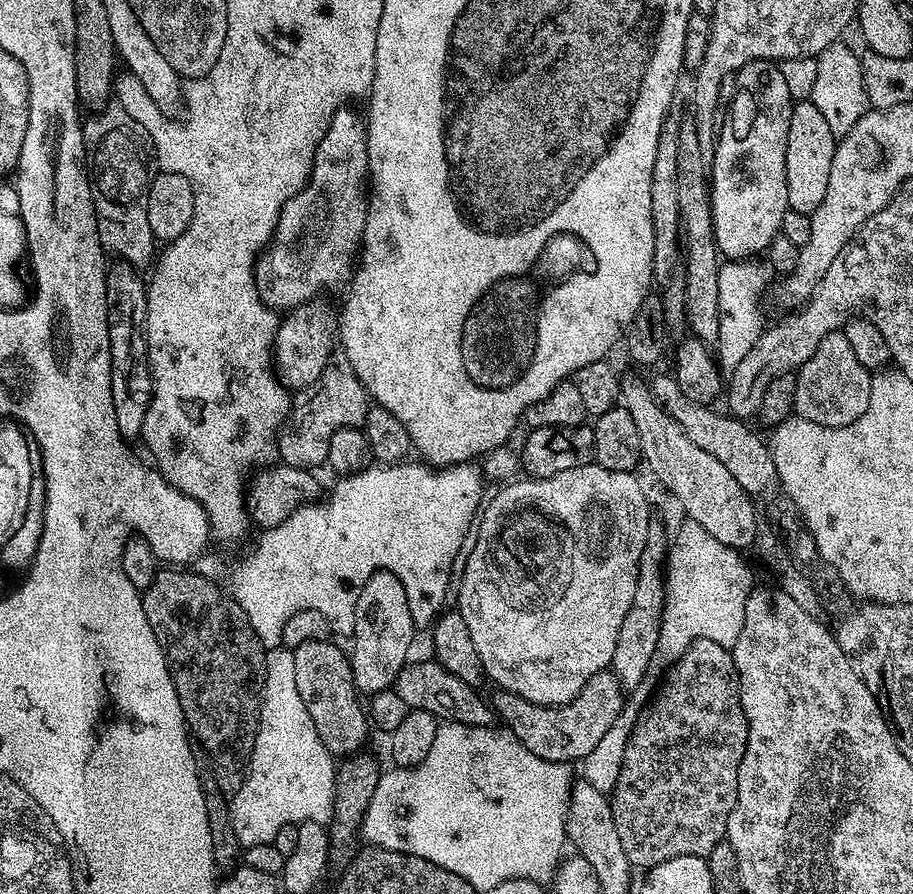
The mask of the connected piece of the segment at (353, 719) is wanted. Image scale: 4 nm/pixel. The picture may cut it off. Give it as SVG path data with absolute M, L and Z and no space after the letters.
M331 639L314 640L302 642L294 649L294 671L296 681L298 681L298 694L302 702L306 702L306 710L310 718L314 718L314 730L318 730L318 738L328 747L329 752L336 758L347 758L359 753L360 748L368 740L368 728L370 729L370 717L365 705L359 704L356 683L352 678L352 661L349 653L344 652L336 644L331 644Z

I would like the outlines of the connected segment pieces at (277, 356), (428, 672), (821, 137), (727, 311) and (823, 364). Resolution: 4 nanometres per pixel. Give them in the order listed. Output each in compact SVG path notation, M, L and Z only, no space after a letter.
M308 301L289 309L281 319L273 344L273 363L281 381L292 390L299 390L316 382L331 363L334 334L330 332L330 316L319 301Z
M435 658L420 660L417 664L408 662L397 675L394 690L408 709L426 710L437 721L453 724L469 724L470 726L489 727L493 723L494 713L489 701L476 693L477 689L471 684L462 682L462 678L454 678L450 670L446 670Z
M811 99L792 105L790 134L786 134L786 194L788 207L811 217L826 198L826 182L830 182L830 162L834 162L834 150L838 138L830 134L826 118L818 111Z
M760 258L728 260L721 263L718 274L718 338L714 345L715 355L721 369L730 370L746 358L746 350L752 349L766 327L760 313L760 299L768 288L768 279L773 278L771 264Z
M843 331L831 332L818 342L818 350L806 358L806 362L796 372L795 415L818 426L846 426L853 424L866 414L870 402L873 373L858 362L853 347L844 337Z

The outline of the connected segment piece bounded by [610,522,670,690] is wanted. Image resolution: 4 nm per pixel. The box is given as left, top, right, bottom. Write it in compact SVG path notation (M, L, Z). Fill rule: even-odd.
M656 522L649 523L646 542L642 546L642 558L638 562L638 582L634 586L634 599L626 618L622 618L622 630L618 630L618 642L614 642L614 658L610 670L620 680L625 690L636 688L644 680L652 659L657 659L660 646L660 627L664 613L664 589L666 587L666 557L669 537L664 528Z

